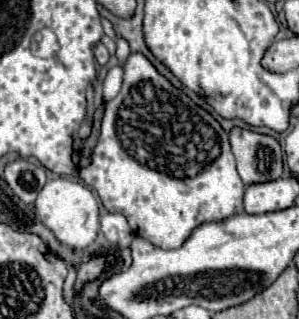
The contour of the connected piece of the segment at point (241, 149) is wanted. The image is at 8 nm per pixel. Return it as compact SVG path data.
M236 127L230 131L230 145L244 185L282 177L282 147L274 137Z

